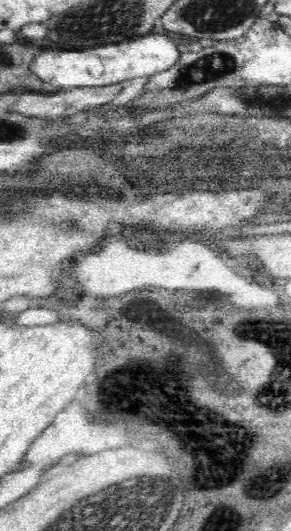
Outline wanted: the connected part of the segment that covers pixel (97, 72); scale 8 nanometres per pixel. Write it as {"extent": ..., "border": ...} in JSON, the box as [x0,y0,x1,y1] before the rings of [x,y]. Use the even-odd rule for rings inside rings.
{"extent":[30,34,180,88],"border":[[[146,34],[132,42],[96,46],[92,50],[44,50],[35,52],[31,60],[30,72],[56,88],[85,88],[88,86],[108,86],[127,82],[133,78],[145,79],[153,74],[168,70],[180,58],[178,42],[172,42],[162,34]]]}

